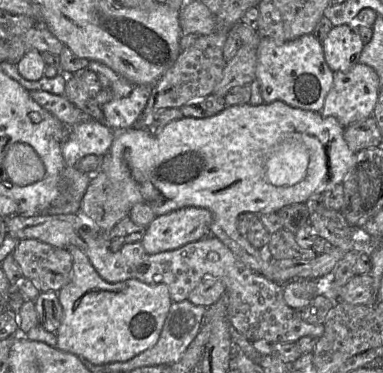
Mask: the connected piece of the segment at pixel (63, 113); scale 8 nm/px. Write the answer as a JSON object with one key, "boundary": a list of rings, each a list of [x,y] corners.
{"boundary":[[[30,91],[29,94],[37,104],[68,127],[91,120],[86,113],[70,103],[64,95],[55,95],[47,91]]]}

